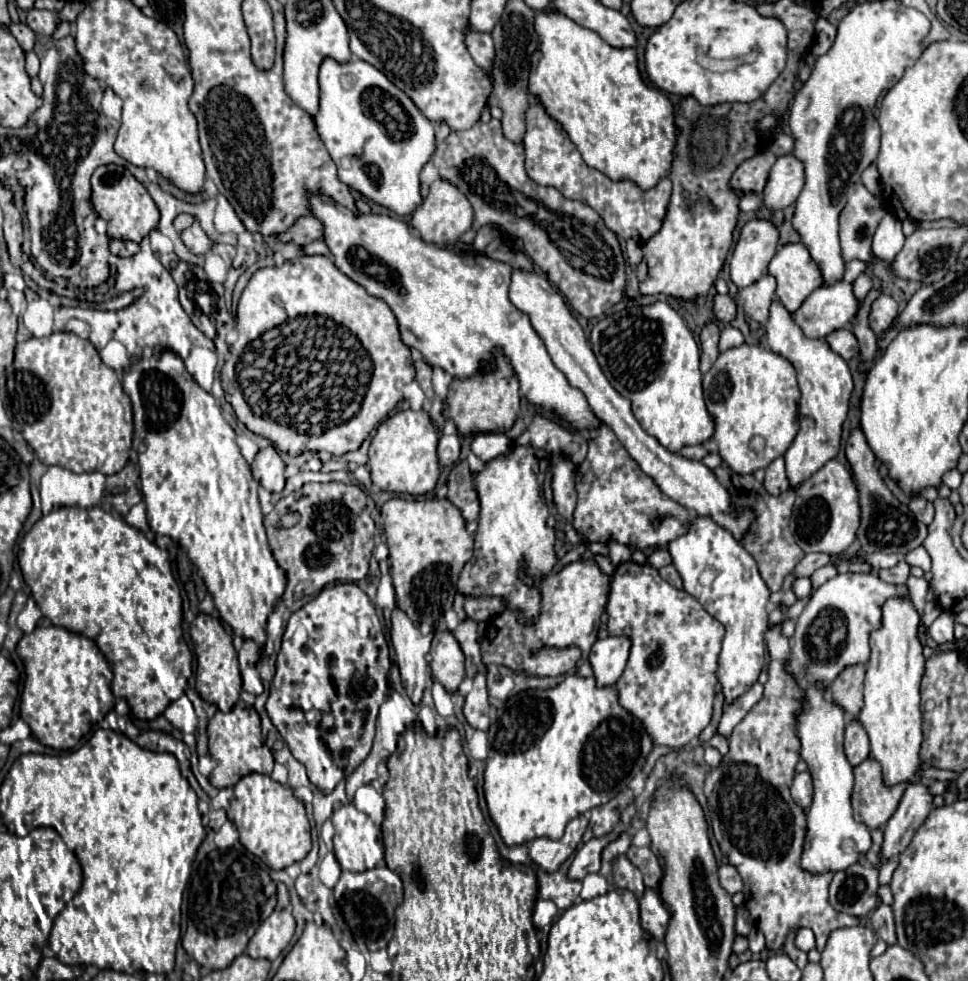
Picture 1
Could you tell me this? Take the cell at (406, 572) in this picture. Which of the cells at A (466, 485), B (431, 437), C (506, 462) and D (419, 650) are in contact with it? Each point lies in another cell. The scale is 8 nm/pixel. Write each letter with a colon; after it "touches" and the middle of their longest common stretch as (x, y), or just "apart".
A: touches (457, 507)
B: touches (409, 496)
C: touches (466, 562)
D: touches (407, 615)

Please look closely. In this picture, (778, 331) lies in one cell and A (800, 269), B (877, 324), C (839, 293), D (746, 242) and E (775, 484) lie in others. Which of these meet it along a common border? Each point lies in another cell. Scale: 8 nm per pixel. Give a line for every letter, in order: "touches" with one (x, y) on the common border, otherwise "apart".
A: touches (784, 305)
B: apart
C: touches (804, 332)
D: apart
E: touches (786, 472)

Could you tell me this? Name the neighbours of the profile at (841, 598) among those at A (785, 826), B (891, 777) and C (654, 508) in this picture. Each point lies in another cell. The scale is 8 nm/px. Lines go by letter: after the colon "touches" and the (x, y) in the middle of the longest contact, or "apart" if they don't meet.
A: touches (787, 664)
B: touches (880, 622)
C: apart

